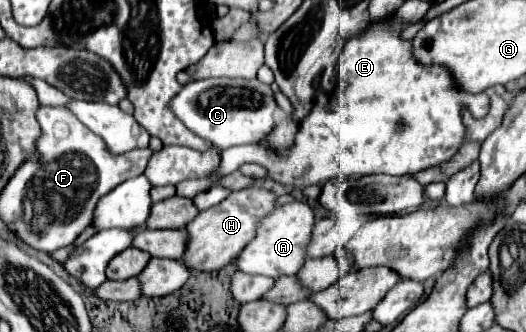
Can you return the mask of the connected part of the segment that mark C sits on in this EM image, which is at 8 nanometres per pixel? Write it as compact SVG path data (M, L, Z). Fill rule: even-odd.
M208 78L188 82L170 102L170 108L190 130L194 130L194 134L224 150L238 144L256 144L268 136L274 128L274 112L278 110L278 104L272 88L258 78Z

